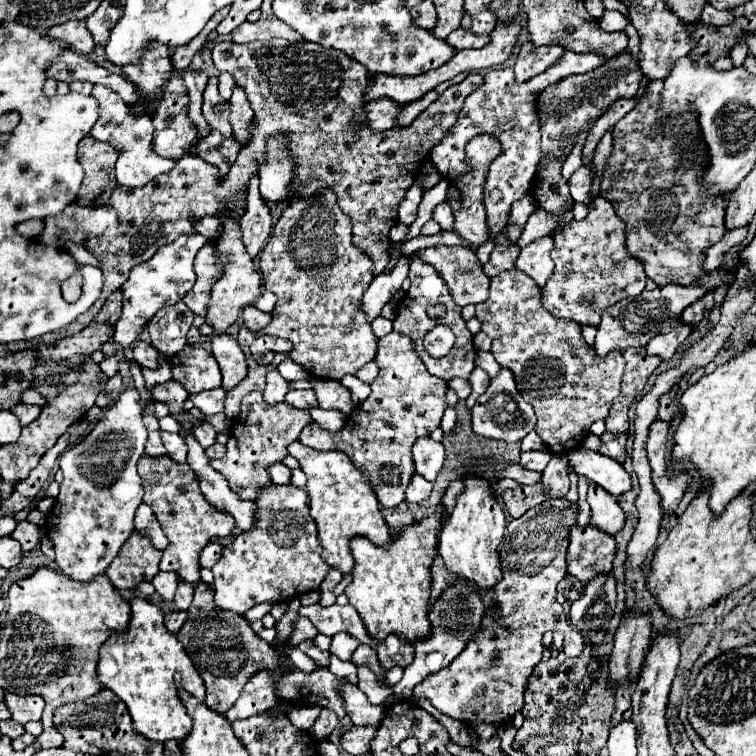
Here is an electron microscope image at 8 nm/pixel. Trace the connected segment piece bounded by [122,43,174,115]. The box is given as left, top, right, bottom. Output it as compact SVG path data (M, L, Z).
M152 43L148 47L148 55L142 55L140 63L126 65L122 67L122 71L126 79L136 87L136 93L138 93L138 101L130 105L130 113L142 115L150 111L150 107L156 101L150 95L160 93L162 85L166 85L168 79L172 77L174 67L170 61L168 47L162 47L162 43Z

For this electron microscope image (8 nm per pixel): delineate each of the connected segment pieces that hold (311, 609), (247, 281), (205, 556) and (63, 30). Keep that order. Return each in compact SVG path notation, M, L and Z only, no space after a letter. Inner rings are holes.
M308 605L308 607L300 607L300 616L310 617L312 623L316 623L316 627L320 627L322 635L332 637L340 631L346 631L352 637L356 637L362 645L376 647L376 639L370 637L358 611L354 611L350 605L344 605L344 607L332 605L326 609L320 605Z
M226 219L222 223L220 235L214 239L214 255L216 255L216 265L222 271L222 277L214 283L212 287L212 299L208 305L208 315L206 323L212 325L216 331L224 331L228 325L232 325L244 307L254 305L262 293L262 275L258 273L254 259L248 255L244 243L242 243L242 233L240 227L234 219Z
M208 543L202 553L200 553L200 567L206 567L206 569L212 569L214 563L220 559L220 553L222 553L222 545L218 543Z
M68 21L64 25L56 25L50 27L48 35L54 41L64 43L66 47L78 51L78 53L90 53L94 49L94 39L90 35L90 31L86 29L84 21Z

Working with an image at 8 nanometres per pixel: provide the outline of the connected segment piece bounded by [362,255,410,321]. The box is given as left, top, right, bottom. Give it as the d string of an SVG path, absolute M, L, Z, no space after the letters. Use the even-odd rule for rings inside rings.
M398 257L396 265L392 269L384 269L380 275L374 277L370 287L364 293L364 311L368 315L368 321L372 321L382 307L390 301L390 297L402 287L402 281L408 277L408 257Z

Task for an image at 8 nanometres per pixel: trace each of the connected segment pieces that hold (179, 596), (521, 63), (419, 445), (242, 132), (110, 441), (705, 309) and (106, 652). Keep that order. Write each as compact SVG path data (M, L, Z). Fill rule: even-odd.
M178 585L178 591L176 591L176 597L174 597L174 605L178 611L188 611L190 603L192 603L192 593L194 589L188 587L188 585Z
M532 41L522 43L518 55L516 55L516 65L514 65L514 75L516 81L530 79L532 75L544 73L550 65L558 63L564 55L564 47L552 45L552 47L536 47Z
M424 437L414 443L412 457L414 457L416 473L420 473L426 481L434 481L444 465L444 447L442 443Z
M234 87L234 93L232 93L232 99L230 99L230 123L232 123L232 129L234 129L234 139L242 145L248 143L248 123L252 121L252 107L244 95L244 89L242 87Z
M126 389L84 441L60 457L64 481L46 525L56 549L56 565L64 575L76 581L90 581L104 573L132 533L134 511L144 495L136 463L144 455L146 437L138 391Z
M712 291L712 293L708 293L706 297L700 297L700 301L692 303L690 307L686 307L686 309L682 311L682 319L680 319L680 321L698 325L704 317L708 317L708 313L710 313L712 305L714 305L714 291Z
M132 597L128 603L132 611L128 627L124 631L112 631L100 649L100 683L126 703L136 731L146 739L180 741L192 729L192 719L178 697L178 689L186 689L202 701L206 687L178 637L164 627L164 611L144 597Z

